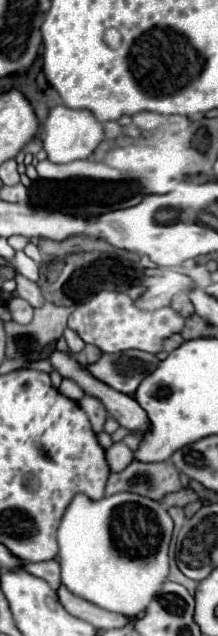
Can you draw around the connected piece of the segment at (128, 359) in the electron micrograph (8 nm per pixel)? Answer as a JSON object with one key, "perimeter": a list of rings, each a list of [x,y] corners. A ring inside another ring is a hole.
{"perimeter":[[[127,349],[121,353],[103,353],[99,361],[87,365],[85,369],[89,369],[93,377],[109,385],[111,389],[125,395],[133,395],[141,379],[149,375],[157,367],[157,363],[159,363],[159,355]]]}

